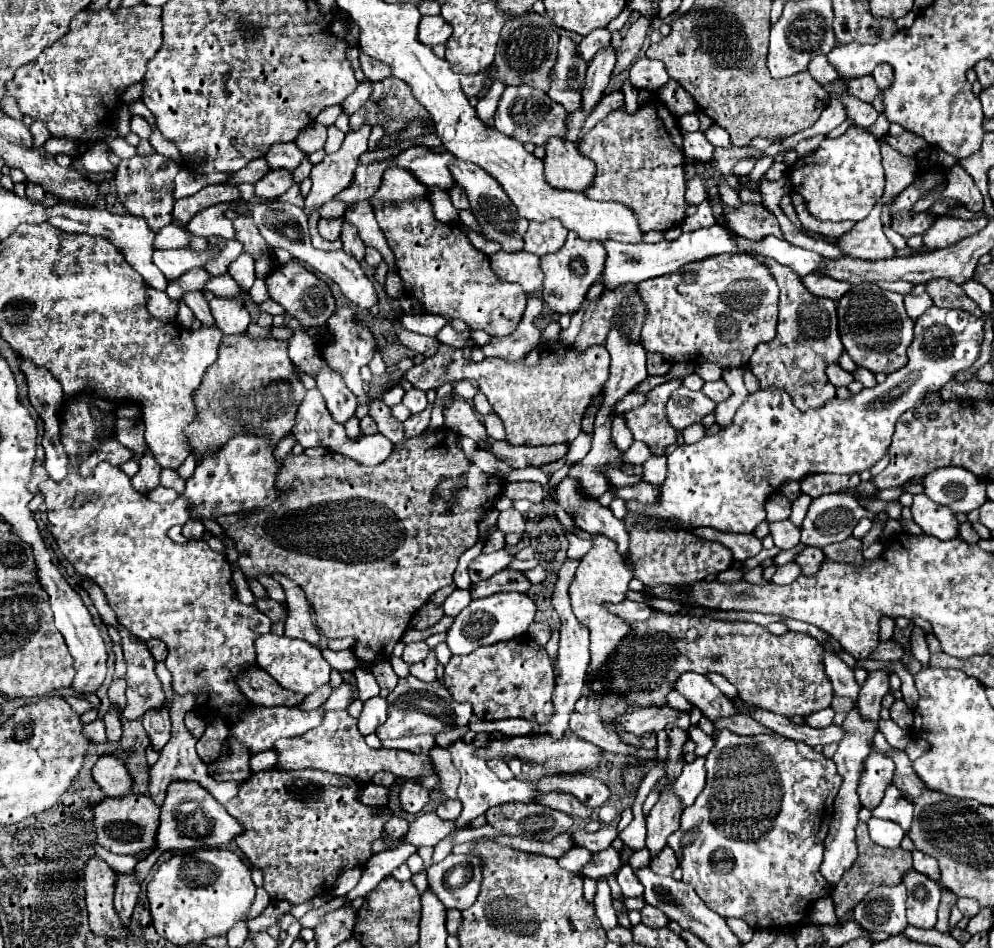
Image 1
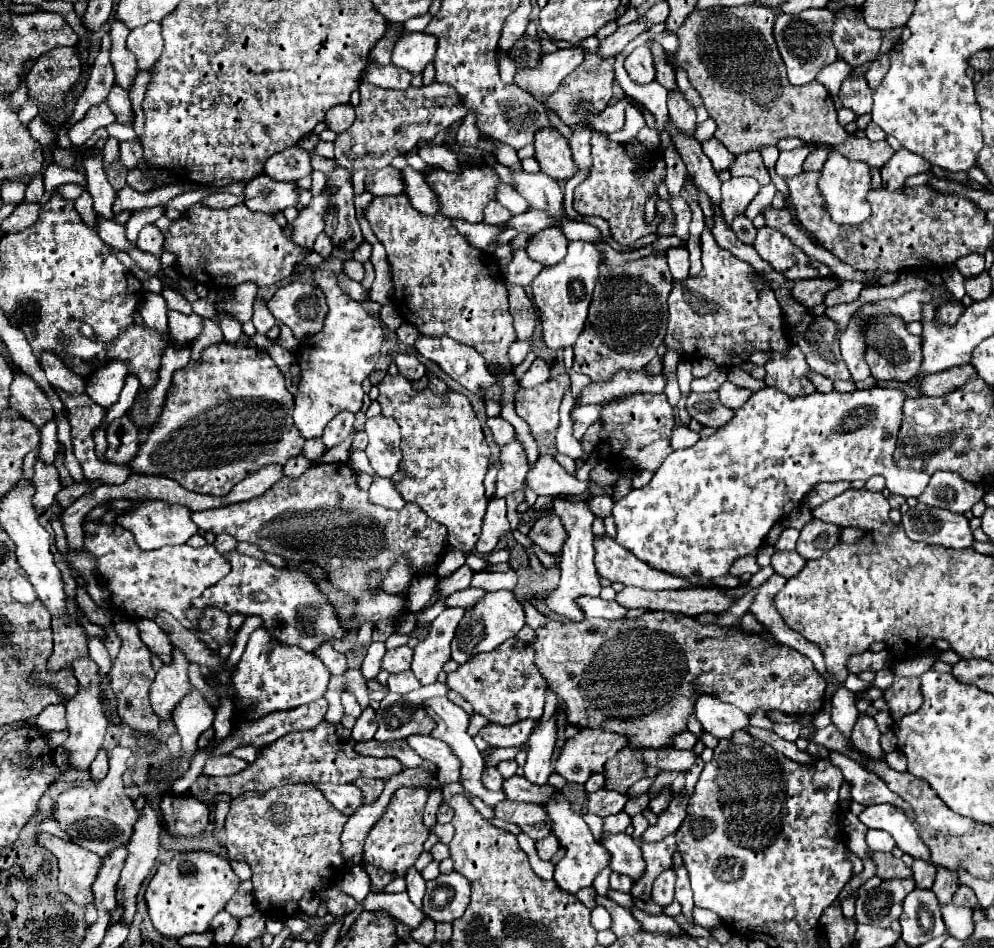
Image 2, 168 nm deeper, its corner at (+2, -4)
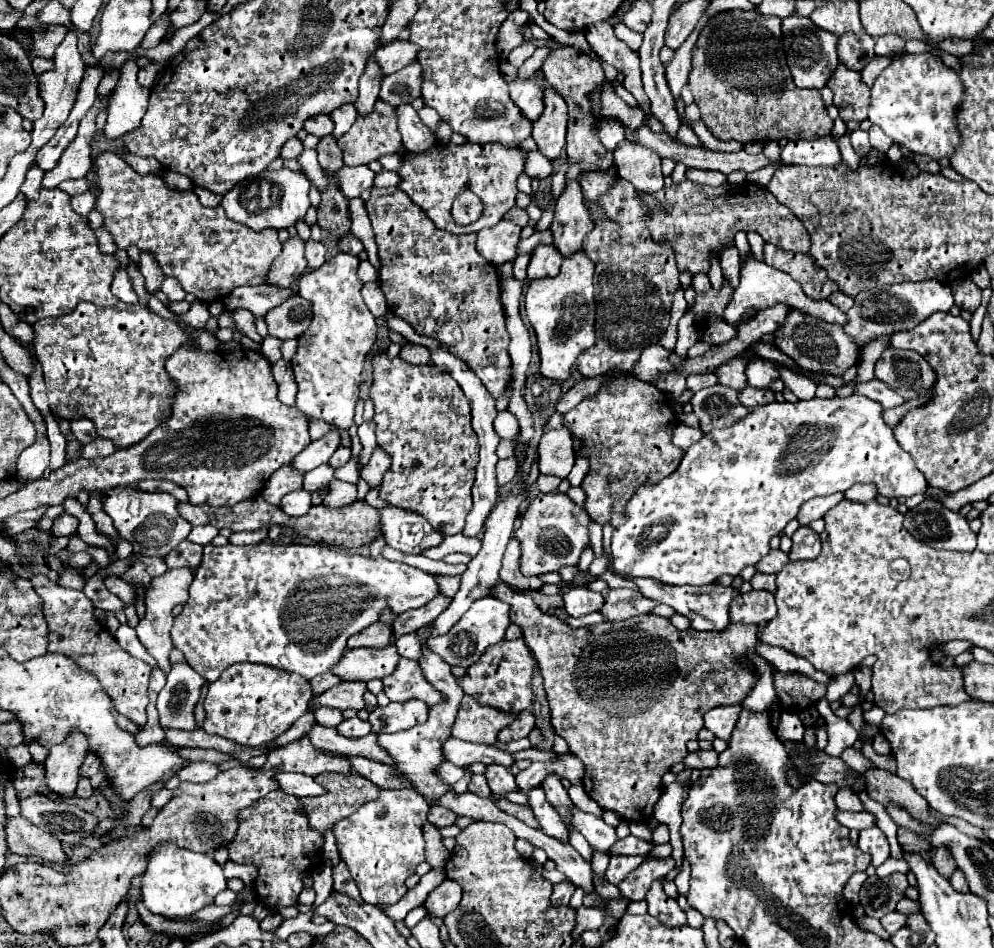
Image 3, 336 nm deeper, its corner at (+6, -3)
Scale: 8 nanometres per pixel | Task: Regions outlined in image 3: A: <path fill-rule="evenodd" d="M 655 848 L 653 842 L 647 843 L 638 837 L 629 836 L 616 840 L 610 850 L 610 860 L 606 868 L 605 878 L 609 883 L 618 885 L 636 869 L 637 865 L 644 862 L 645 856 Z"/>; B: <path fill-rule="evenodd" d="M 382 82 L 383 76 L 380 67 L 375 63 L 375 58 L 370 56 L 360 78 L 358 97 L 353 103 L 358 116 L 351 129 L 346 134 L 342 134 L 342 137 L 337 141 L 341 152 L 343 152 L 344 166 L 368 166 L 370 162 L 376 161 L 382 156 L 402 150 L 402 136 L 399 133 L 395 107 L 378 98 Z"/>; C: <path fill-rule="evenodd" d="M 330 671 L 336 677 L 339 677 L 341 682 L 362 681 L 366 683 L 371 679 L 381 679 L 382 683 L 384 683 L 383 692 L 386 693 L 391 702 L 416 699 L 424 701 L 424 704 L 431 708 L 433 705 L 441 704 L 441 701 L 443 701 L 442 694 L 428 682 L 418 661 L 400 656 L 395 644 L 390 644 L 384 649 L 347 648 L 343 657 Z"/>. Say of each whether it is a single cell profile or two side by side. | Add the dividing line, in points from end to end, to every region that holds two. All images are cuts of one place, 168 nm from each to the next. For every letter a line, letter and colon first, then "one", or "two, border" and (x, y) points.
A: two, border (610, 855), (640, 854), (644, 856)
B: two, border (378, 98), (366, 115), (358, 116)
C: two, border (400, 656), (393, 670), (381, 679)

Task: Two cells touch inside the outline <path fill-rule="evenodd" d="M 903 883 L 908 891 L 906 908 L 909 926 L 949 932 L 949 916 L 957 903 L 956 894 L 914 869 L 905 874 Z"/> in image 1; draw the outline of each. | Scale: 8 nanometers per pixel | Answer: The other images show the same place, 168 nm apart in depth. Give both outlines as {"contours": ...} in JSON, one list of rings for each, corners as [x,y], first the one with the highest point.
{"contours":[[[[909,870],[903,883],[907,888],[907,922],[923,930],[935,928],[941,900],[940,883],[930,880],[925,873]]],[[[941,887],[941,900],[937,911],[937,923],[935,930],[940,930],[940,932],[949,932],[949,916],[952,907],[956,903],[956,894],[944,887]]]]}

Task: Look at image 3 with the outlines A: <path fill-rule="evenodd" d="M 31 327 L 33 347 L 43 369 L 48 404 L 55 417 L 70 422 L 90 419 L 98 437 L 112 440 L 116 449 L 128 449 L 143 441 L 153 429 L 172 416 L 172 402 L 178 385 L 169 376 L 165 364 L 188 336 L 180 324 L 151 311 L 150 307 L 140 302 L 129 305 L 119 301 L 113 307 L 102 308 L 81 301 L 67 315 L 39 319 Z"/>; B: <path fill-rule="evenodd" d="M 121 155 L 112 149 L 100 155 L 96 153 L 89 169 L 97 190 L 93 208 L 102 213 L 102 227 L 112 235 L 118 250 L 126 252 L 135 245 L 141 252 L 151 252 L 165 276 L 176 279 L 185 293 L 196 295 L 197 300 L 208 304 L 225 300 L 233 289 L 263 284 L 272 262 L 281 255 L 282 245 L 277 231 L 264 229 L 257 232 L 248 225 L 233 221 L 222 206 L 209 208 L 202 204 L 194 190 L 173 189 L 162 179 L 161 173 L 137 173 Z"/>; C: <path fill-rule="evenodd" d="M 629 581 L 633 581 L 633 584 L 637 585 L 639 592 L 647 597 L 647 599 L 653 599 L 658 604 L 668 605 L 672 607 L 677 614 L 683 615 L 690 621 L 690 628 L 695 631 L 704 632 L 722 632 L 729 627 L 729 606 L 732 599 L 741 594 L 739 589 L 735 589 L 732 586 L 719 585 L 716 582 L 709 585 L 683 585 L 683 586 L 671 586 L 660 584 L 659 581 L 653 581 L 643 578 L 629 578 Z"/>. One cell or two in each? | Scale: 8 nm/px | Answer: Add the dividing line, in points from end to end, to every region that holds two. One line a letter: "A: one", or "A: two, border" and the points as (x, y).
A: one
B: one
C: one

